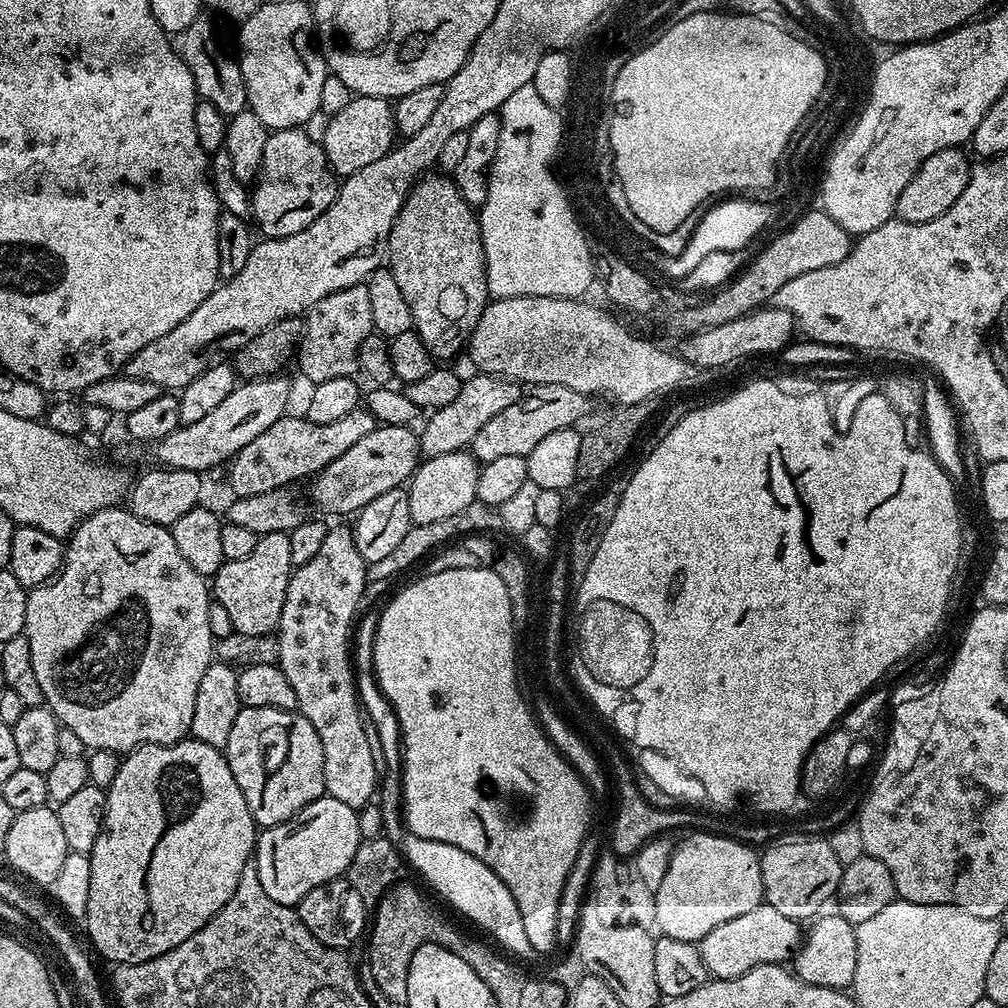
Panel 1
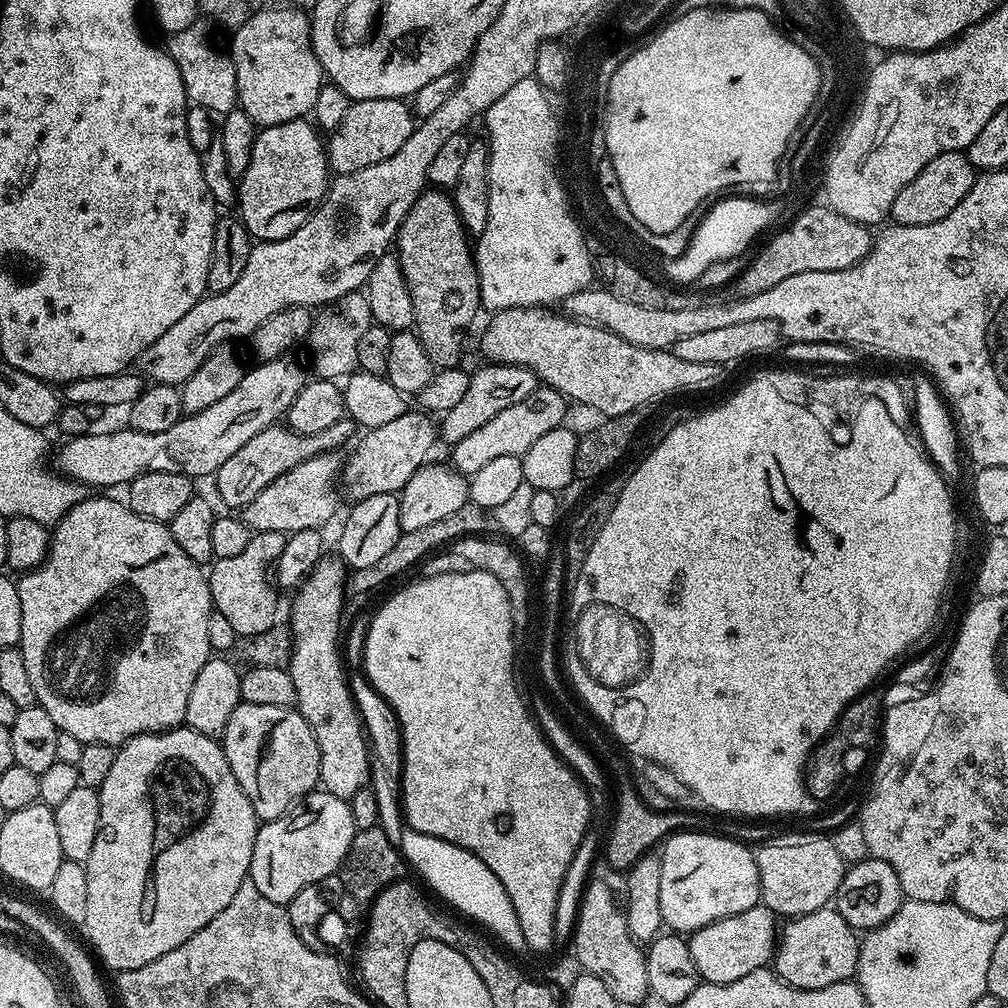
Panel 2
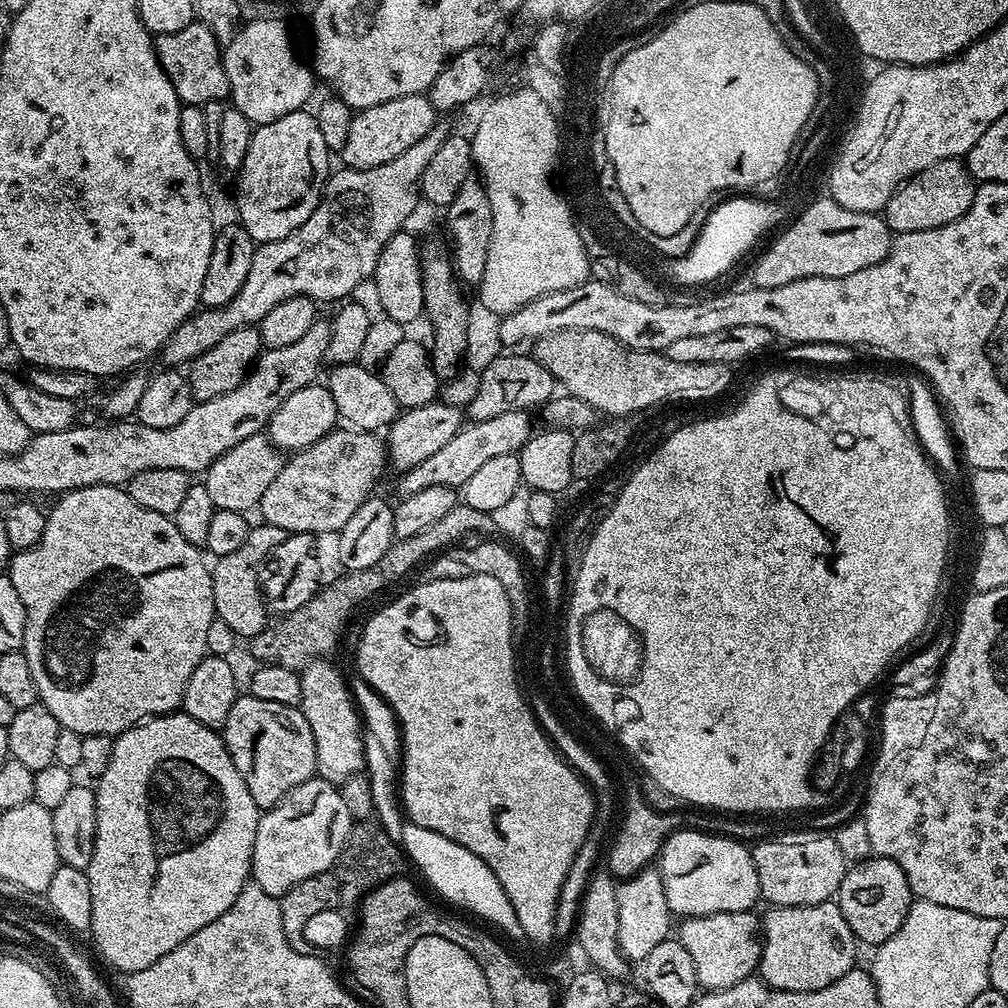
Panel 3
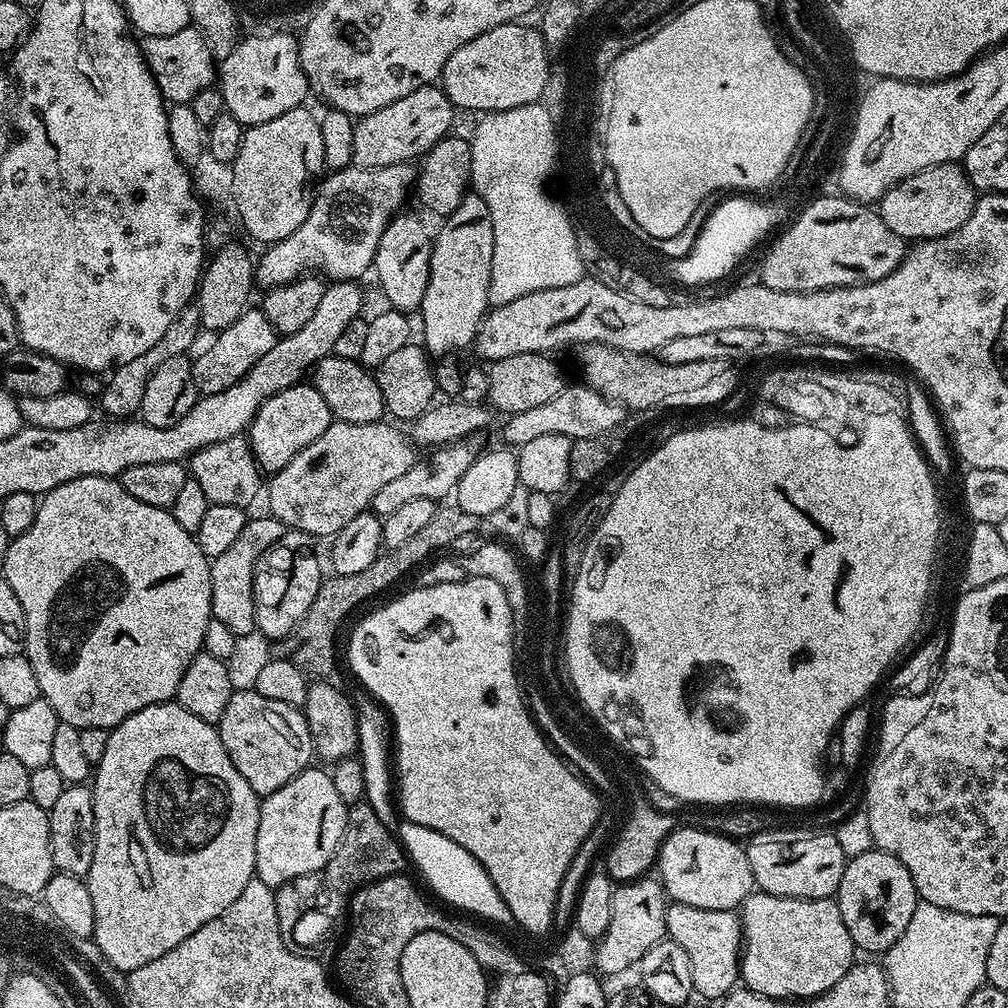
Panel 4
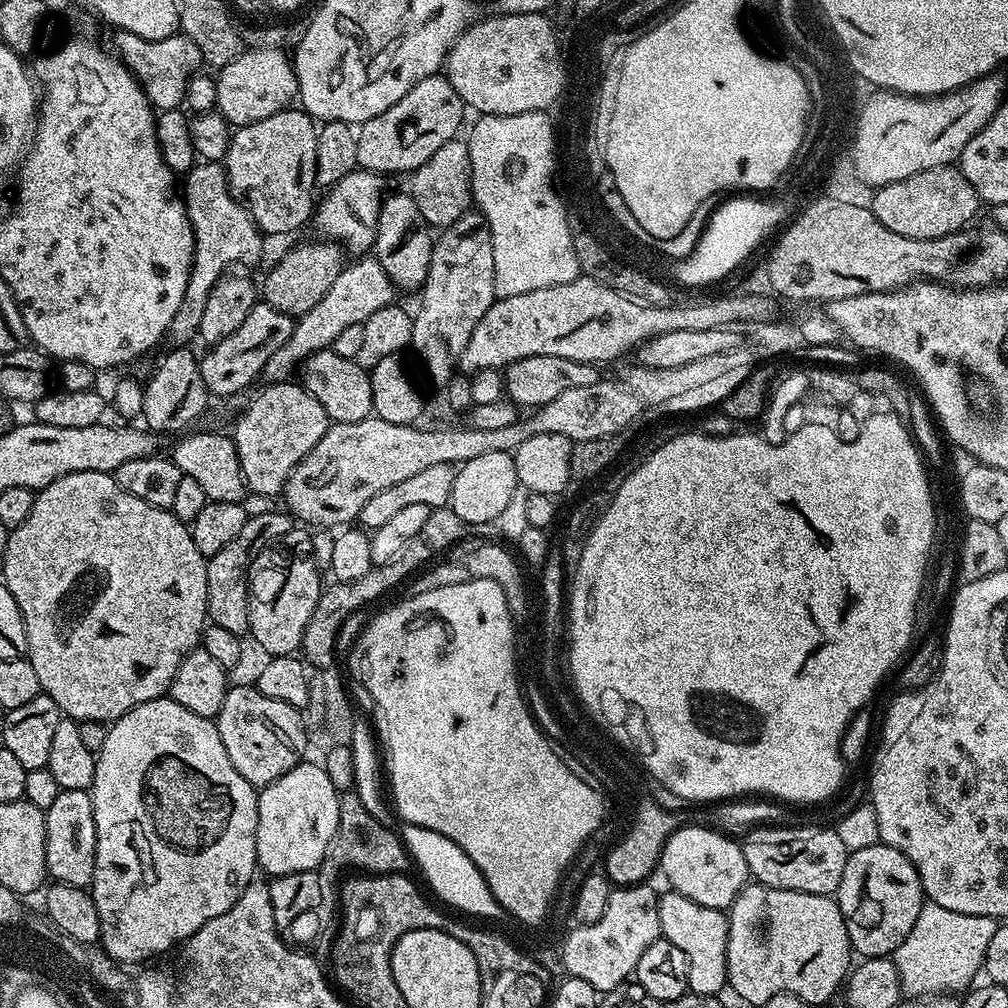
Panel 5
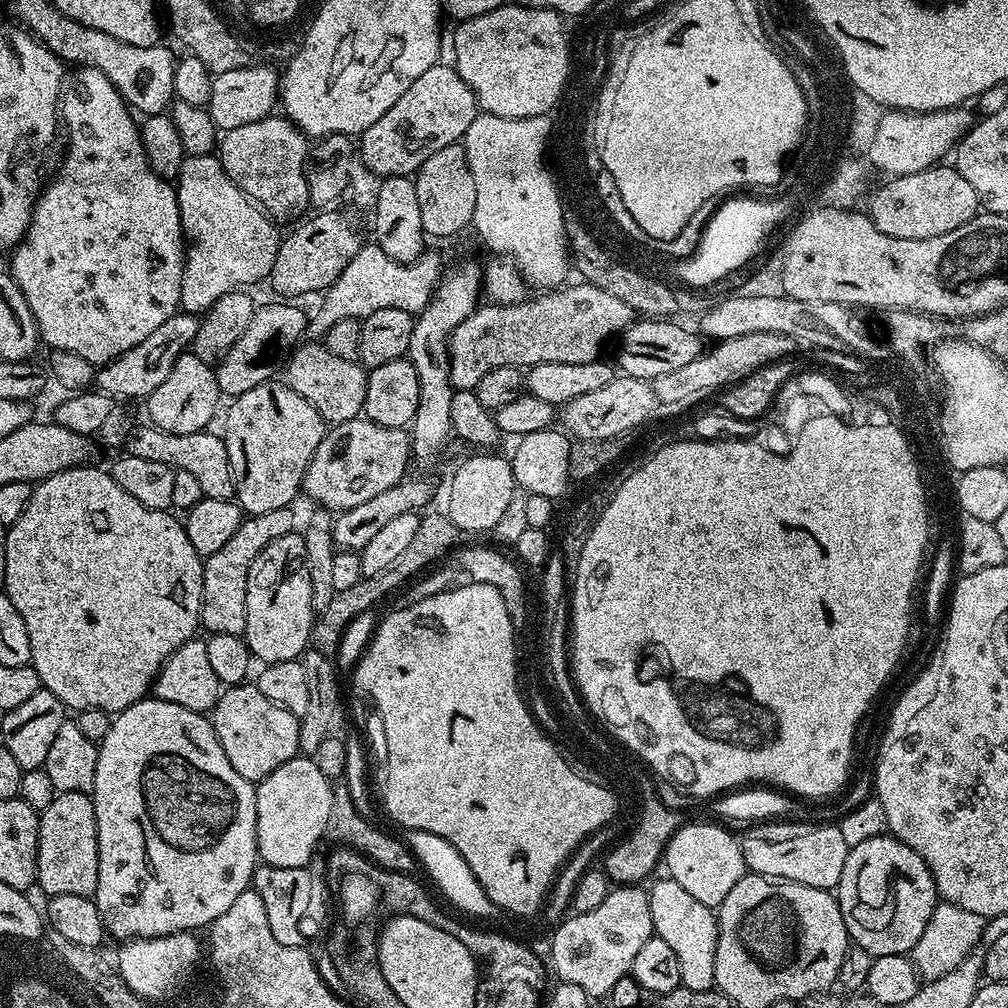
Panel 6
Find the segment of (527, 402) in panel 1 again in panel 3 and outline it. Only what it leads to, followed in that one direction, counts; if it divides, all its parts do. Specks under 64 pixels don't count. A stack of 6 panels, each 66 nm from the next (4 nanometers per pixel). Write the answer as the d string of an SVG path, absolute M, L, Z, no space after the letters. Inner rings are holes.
M510 410L506 414L497 414L494 418L474 420L465 423L442 450L430 454L430 458L418 462L418 466L407 469L400 480L401 497L416 494L418 490L426 490L426 486L446 486L453 490L463 489L464 483L470 479L490 458L498 458L498 454L517 455L520 448L533 435L532 420L527 411Z

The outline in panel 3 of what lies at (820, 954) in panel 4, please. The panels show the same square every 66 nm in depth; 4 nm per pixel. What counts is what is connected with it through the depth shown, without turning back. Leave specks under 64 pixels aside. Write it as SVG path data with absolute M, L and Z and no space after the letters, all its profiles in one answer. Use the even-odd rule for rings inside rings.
M835 899L814 906L772 906L767 911L762 916L758 976L771 988L791 992L822 990L822 986L838 982L842 974L857 967L858 941Z

